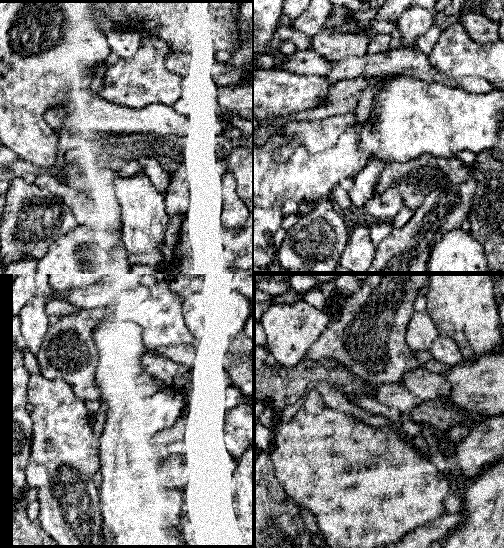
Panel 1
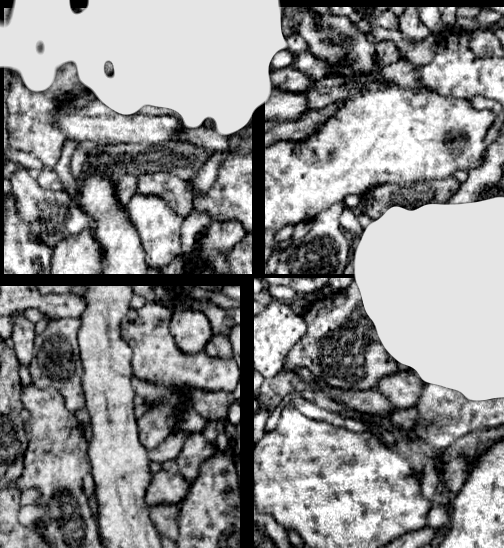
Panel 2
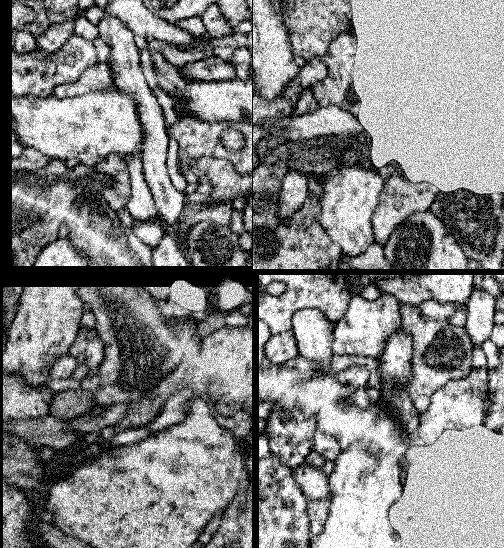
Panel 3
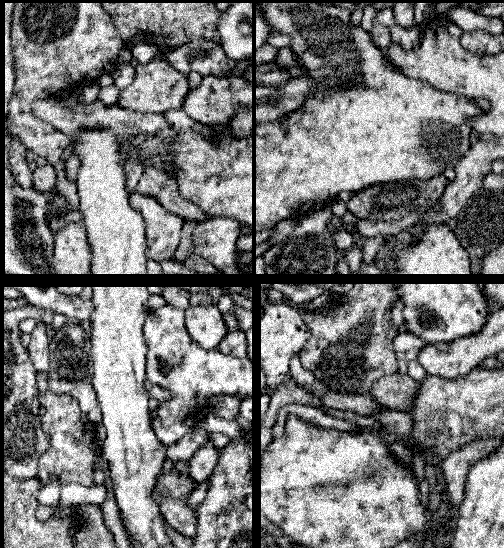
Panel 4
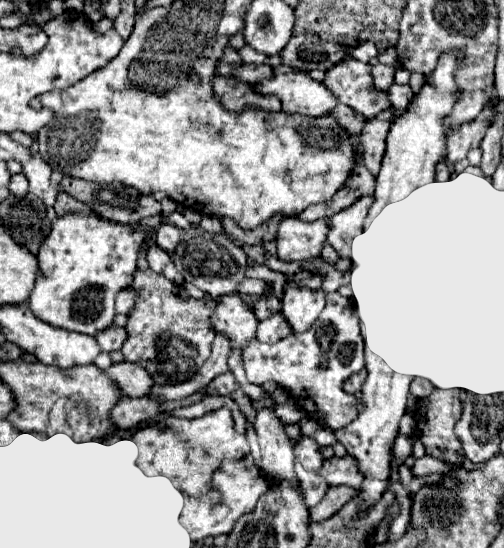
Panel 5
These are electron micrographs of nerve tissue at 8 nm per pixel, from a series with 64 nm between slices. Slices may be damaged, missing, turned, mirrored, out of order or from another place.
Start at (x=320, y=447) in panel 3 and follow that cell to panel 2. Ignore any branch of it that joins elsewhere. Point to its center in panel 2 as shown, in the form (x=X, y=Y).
(x=171, y=448)

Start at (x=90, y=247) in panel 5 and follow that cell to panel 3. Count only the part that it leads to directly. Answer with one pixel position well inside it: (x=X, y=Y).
(x=48, y=318)

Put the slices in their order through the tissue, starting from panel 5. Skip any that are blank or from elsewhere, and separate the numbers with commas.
5, 4, 2, 1, 3

